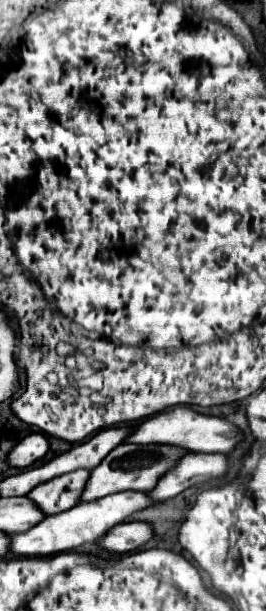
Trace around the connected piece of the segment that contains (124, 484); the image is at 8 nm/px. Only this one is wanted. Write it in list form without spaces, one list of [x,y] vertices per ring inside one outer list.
[[[119,445],[95,469],[91,469],[91,477],[81,493],[81,501],[97,501],[123,491],[149,491],[181,455],[185,455],[185,451],[167,445]]]

